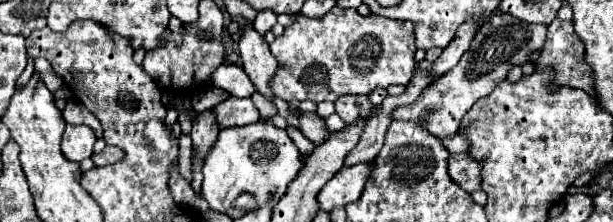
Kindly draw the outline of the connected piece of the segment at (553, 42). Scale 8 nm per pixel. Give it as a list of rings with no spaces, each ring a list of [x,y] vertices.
[[[554,20],[548,26],[546,44],[536,66],[552,66],[556,70],[558,84],[582,88],[584,92],[594,96],[592,72],[590,66],[584,62],[584,44],[582,40],[578,40],[572,22]]]

